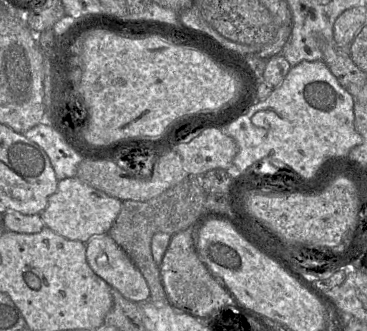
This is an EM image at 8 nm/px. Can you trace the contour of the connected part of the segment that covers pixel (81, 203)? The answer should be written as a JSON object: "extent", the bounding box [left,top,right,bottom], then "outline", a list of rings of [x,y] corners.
{"extent":[39,177,122,243],"outline":[[[77,177],[58,181],[56,192],[48,199],[46,208],[39,214],[45,227],[58,235],[86,243],[91,237],[107,234],[117,218],[122,201],[108,196]]]}

